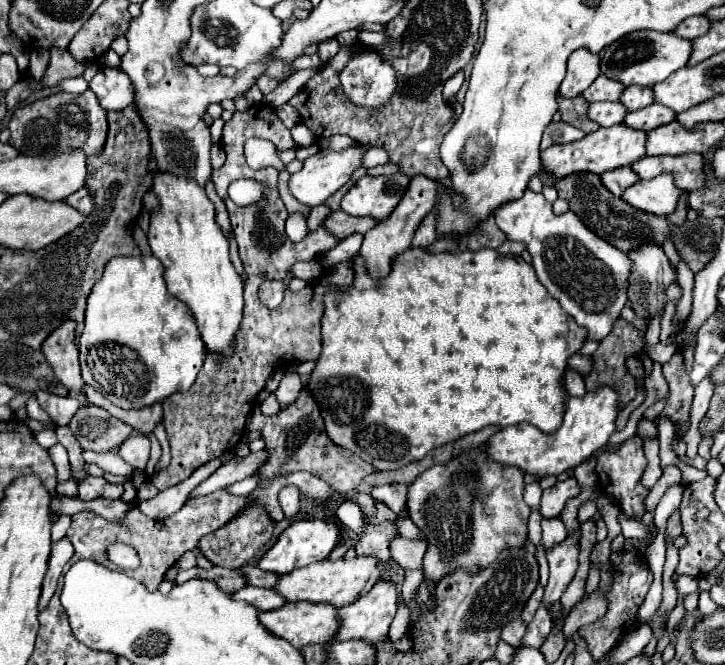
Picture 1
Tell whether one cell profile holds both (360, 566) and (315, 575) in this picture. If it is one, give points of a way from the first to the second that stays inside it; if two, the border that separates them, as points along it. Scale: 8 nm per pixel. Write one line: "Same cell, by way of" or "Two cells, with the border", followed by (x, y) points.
Same cell, by way of (337, 569)

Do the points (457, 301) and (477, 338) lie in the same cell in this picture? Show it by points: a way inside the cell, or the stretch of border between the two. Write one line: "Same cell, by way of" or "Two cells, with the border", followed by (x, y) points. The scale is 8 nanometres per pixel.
Same cell, by way of (472, 316)

